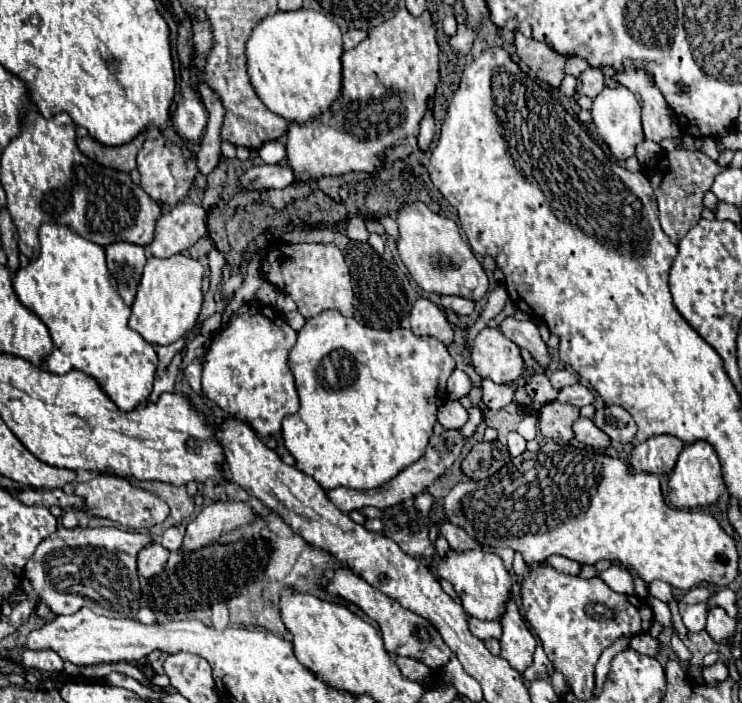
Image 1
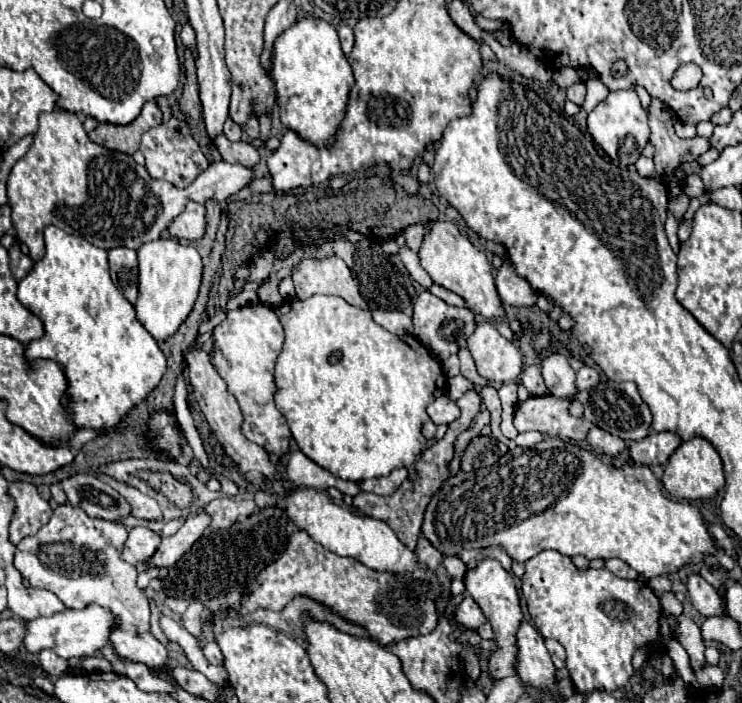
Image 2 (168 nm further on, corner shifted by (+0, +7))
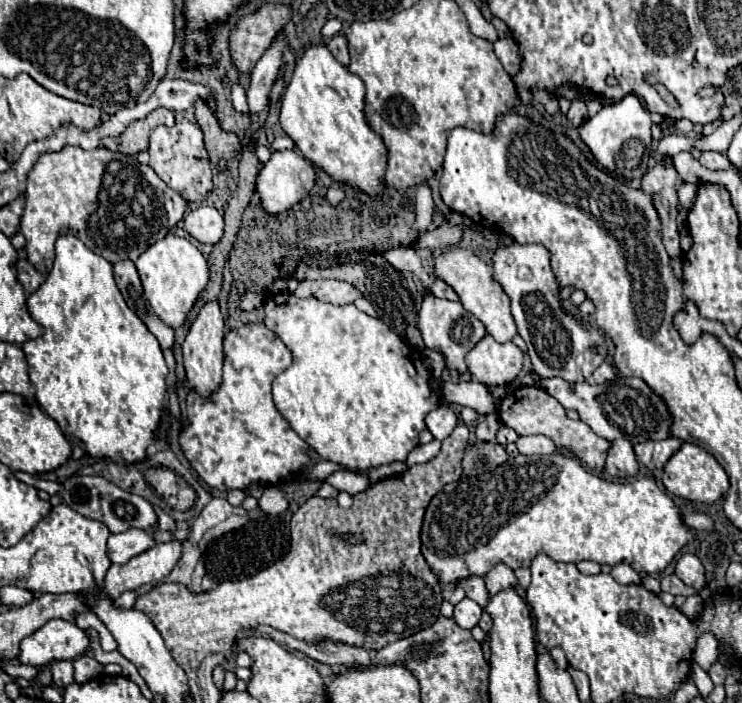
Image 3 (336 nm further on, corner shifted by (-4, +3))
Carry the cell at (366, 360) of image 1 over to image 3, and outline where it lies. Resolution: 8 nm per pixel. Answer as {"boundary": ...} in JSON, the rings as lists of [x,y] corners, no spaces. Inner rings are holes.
{"boundary":[[[279,293],[279,295],[265,299],[265,325],[289,347],[289,351],[293,355],[291,367],[285,369],[281,375],[277,375],[273,381],[273,401],[279,409],[279,413],[289,421],[293,431],[301,439],[305,439],[309,443],[309,447],[313,447],[323,459],[341,463],[353,471],[363,471],[369,467],[381,467],[381,465],[393,463],[393,461],[405,461],[407,459],[409,451],[419,445],[419,433],[425,429],[425,415],[429,411],[433,411],[439,404],[437,393],[433,391],[433,385],[431,385],[431,375],[429,375],[427,367],[423,365],[423,359],[417,351],[415,351],[415,357],[407,355],[411,349],[387,325],[383,325],[379,319],[369,317],[367,313],[359,311],[355,305],[343,305],[341,307],[341,305],[331,305],[331,303],[315,301],[315,299],[299,299],[295,295]]]}

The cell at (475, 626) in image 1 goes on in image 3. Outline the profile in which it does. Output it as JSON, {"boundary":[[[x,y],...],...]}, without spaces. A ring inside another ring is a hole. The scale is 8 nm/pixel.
{"boundary":[[[463,599],[455,605],[455,613],[453,619],[457,621],[459,627],[463,629],[473,629],[479,623],[479,615],[483,613],[483,609],[473,601],[473,599]]]}

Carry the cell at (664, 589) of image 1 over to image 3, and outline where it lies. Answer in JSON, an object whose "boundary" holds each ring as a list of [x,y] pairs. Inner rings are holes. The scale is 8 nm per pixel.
{"boundary":[[[675,575],[661,577],[661,589],[667,591],[667,593],[671,593],[671,595],[685,595],[685,597],[689,597],[689,595],[699,595],[697,589],[685,585],[685,583],[683,583],[679,577],[675,577]]]}

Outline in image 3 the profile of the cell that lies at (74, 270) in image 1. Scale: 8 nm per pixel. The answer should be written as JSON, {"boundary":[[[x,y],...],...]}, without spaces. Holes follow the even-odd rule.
{"boundary":[[[73,235],[59,237],[57,243],[55,243],[55,253],[57,253],[55,255],[55,263],[53,263],[53,269],[47,275],[45,283],[39,287],[39,291],[35,291],[27,299],[27,307],[29,307],[31,317],[43,327],[43,335],[41,337],[23,343],[23,353],[25,353],[27,363],[29,363],[29,379],[31,379],[31,385],[35,389],[35,401],[37,401],[37,405],[47,415],[51,415],[59,423],[59,427],[65,433],[65,437],[71,443],[79,445],[89,455],[93,455],[93,457],[105,457],[105,459],[111,459],[111,461],[139,463],[139,461],[143,461],[147,457],[147,447],[155,441],[155,431],[157,431],[157,425],[159,425],[159,419],[161,419],[161,411],[163,411],[163,405],[165,405],[165,395],[167,395],[167,385],[165,385],[167,365],[165,365],[165,359],[163,359],[159,341],[147,331],[147,327],[143,325],[143,321],[127,307],[121,291],[117,289],[113,275],[113,265],[109,261],[105,261],[99,255],[95,255],[91,249],[87,249]]]}

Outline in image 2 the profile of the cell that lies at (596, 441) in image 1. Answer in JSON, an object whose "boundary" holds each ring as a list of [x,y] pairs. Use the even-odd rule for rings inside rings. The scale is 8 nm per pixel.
{"boundary":[[[591,427],[587,433],[587,443],[589,447],[597,453],[597,455],[619,455],[625,449],[625,441],[599,429],[599,427]]]}

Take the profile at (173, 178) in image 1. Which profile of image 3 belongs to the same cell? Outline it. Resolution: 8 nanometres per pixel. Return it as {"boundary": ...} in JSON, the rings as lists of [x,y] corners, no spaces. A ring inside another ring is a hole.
{"boundary":[[[183,119],[173,127],[153,129],[151,141],[149,141],[149,155],[151,155],[151,161],[149,161],[151,169],[189,203],[201,203],[211,193],[213,173],[211,173],[207,149],[203,145],[203,133],[197,123]]]}

